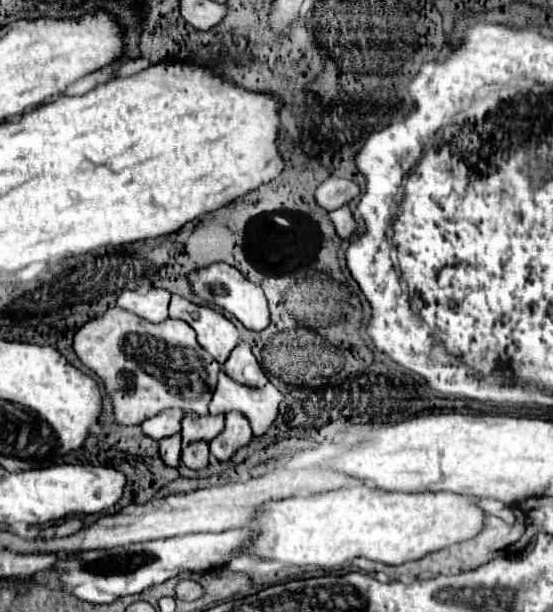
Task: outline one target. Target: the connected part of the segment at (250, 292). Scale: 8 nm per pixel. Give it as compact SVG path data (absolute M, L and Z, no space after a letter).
M212 263L210 267L196 269L194 273L188 275L188 279L190 279L192 293L196 297L222 307L224 311L234 315L246 329L262 331L264 327L268 327L270 313L268 313L268 303L266 303L264 291L258 285L250 283L238 269L234 269L234 267L226 265L226 263Z

